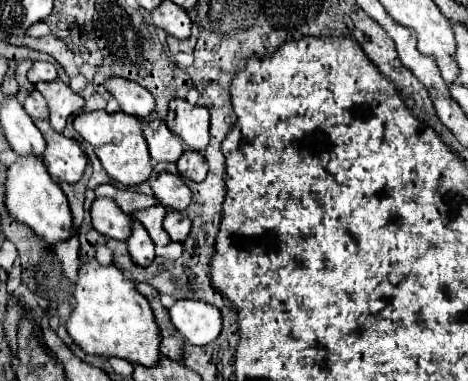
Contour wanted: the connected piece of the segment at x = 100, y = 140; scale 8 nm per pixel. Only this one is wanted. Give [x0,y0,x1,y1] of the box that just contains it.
[74,110,154,186]

